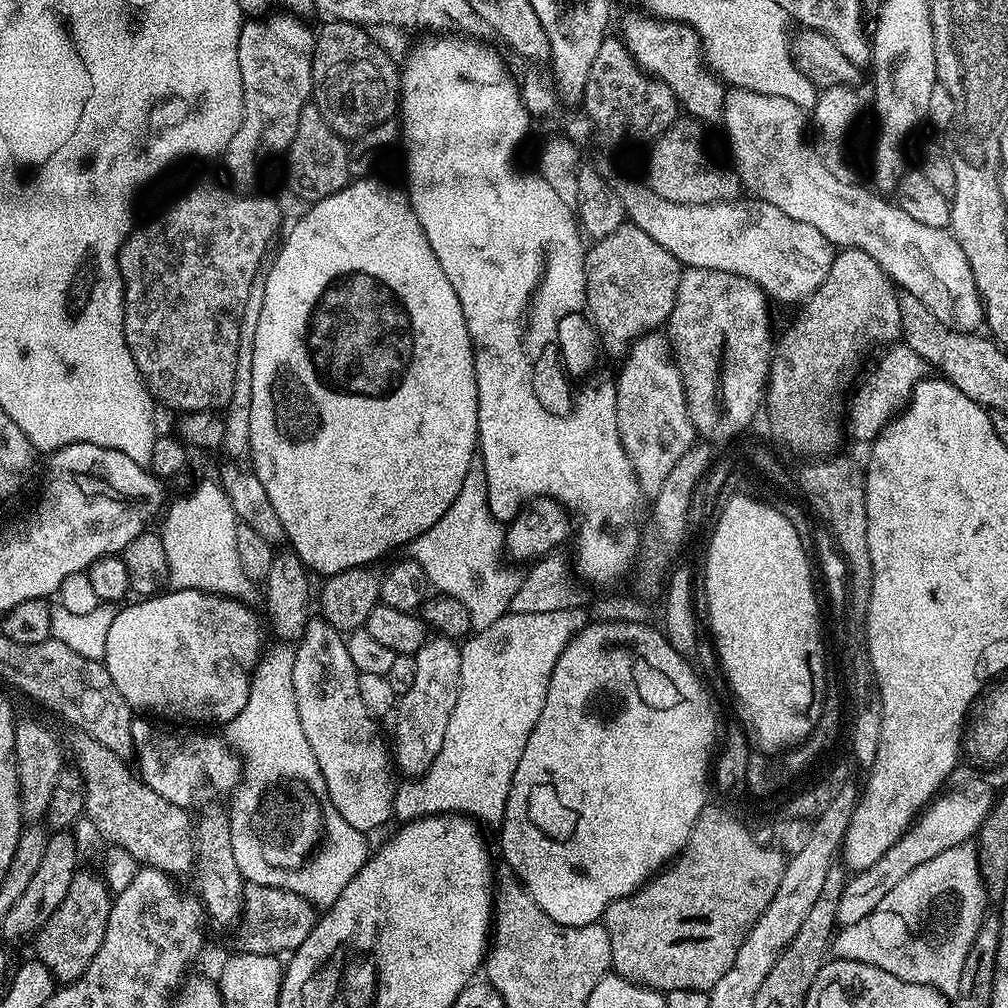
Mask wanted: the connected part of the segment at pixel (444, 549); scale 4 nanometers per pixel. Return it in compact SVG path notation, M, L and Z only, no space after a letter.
M474 462L446 514L408 546L411 559L422 566L429 583L441 595L456 598L470 610L475 631L493 625L509 611L512 596L522 579L519 573L502 566L505 529L492 516L488 499L484 465Z

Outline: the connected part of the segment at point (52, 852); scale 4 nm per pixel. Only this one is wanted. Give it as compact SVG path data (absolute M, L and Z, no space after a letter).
M67 831L51 835L46 846L46 854L42 854L42 862L38 866L34 878L30 878L30 886L26 886L26 891L22 893L22 898L10 906L10 914L6 914L6 922L2 926L2 932L8 940L24 940L35 937L37 932L43 928L44 924L62 906L62 898L66 898L66 890L70 890L70 882L74 882L78 871L76 865L76 840L72 836L67 836Z

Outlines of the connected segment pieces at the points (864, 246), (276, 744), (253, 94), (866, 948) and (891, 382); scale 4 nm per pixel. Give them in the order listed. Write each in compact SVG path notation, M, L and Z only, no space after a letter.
M729 87L724 93L723 120L724 132L728 135L728 148L732 151L731 167L740 177L741 185L747 191L749 188L752 191L749 193L755 199L770 202L770 206L778 206L782 214L814 226L814 230L818 230L837 249L857 248L865 251L903 291L914 294L914 298L918 298L918 302L922 302L926 310L938 318L938 322L959 332L976 332L979 324L981 327L985 323L984 304L980 301L980 291L972 277L970 262L966 262L966 254L962 254L962 246L958 246L951 231L939 228L936 224L925 226L917 222L899 204L871 187L863 188L852 180L834 178L834 174L826 170L815 147L809 141L808 144L804 141L806 112L798 105L787 98Z
M276 656L273 660L261 659L252 675L250 694L238 718L226 726L226 739L246 763L242 779L231 793L230 846L234 846L234 862L249 884L274 886L306 898L317 909L327 910L346 890L350 878L362 870L370 855L369 837L354 830L350 822L338 814L326 788L326 778L318 770L318 758L306 742L302 718L298 718L298 702L294 694L294 662L291 658Z
M276 10L241 23L238 38L238 66L242 70L244 109L242 122L222 153L232 175L231 183L240 190L256 190L264 180L264 163L275 152L283 153L294 138L298 114L312 95L311 62L317 33L307 28L295 14Z
M971 843L950 846L938 858L922 862L918 870L910 870L862 922L843 925L830 948L839 959L878 966L878 970L886 970L902 982L930 986L951 998L958 990L966 953L974 934L978 934L988 903L975 847Z
M896 342L883 350L885 352L881 354L880 361L873 366L872 373L861 382L860 389L856 393L853 391L850 396L852 413L846 416L846 420L848 418L852 423L852 436L856 440L865 440L865 442L875 440L880 431L907 404L918 381L925 379L930 372L926 361L918 354L914 354L914 350L910 350L908 344Z

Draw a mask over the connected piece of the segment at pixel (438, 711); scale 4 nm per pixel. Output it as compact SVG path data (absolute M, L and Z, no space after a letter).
M433 635L425 640L424 645L416 651L416 669L414 682L408 693L399 697L398 707L394 712L396 724L396 748L394 744L394 764L397 769L405 772L405 777L419 778L430 770L434 758L438 758L438 750L442 750L442 738L446 738L446 725L450 723L450 714L454 714L454 702L458 702L460 689L460 644L449 640L446 636Z

